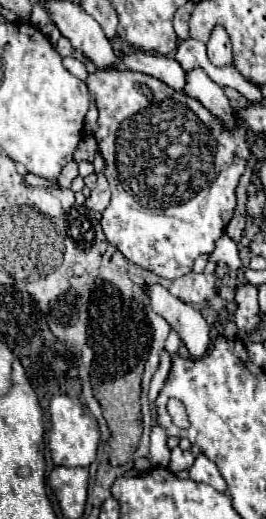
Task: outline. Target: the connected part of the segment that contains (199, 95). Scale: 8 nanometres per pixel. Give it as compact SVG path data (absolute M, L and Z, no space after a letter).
M195 67L187 71L187 83L185 83L185 93L197 101L201 101L215 117L219 117L227 129L235 125L235 117L231 113L231 103L225 97L223 89L209 79L209 75L201 69Z

